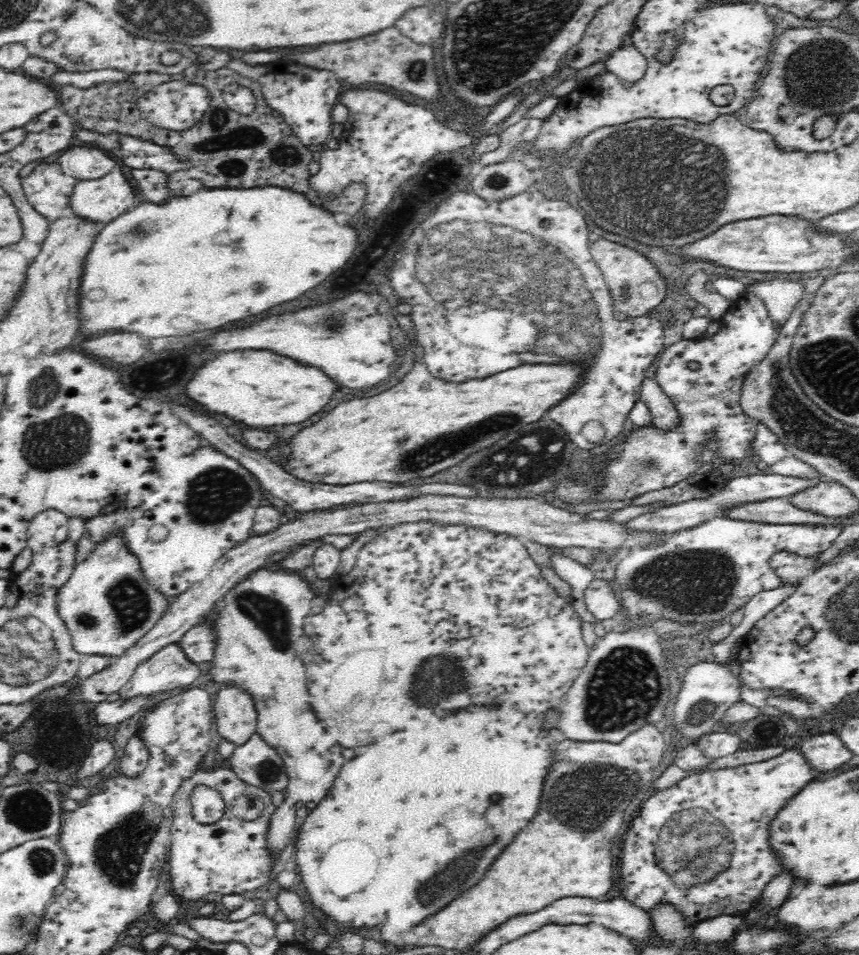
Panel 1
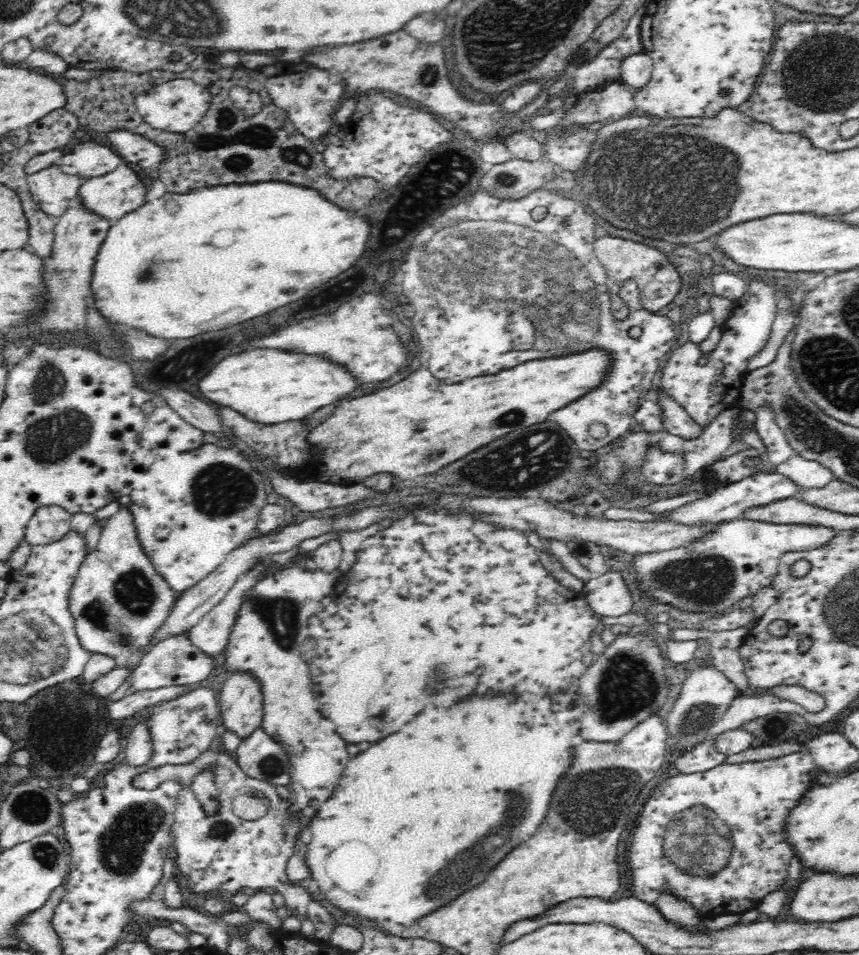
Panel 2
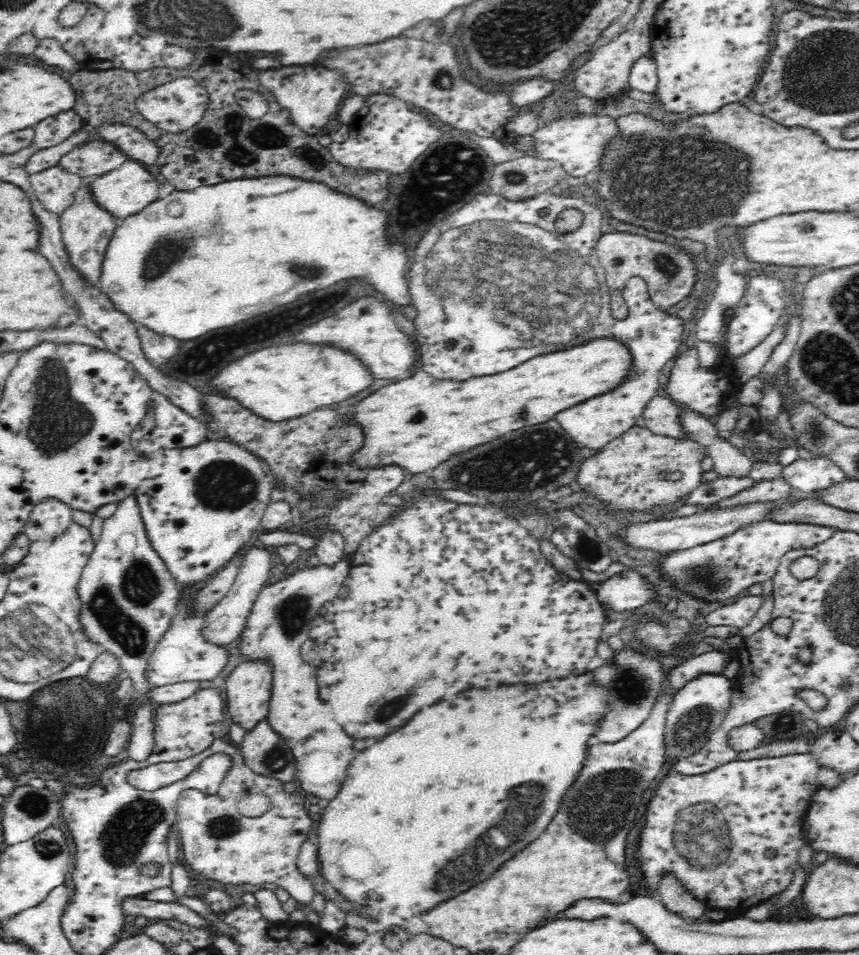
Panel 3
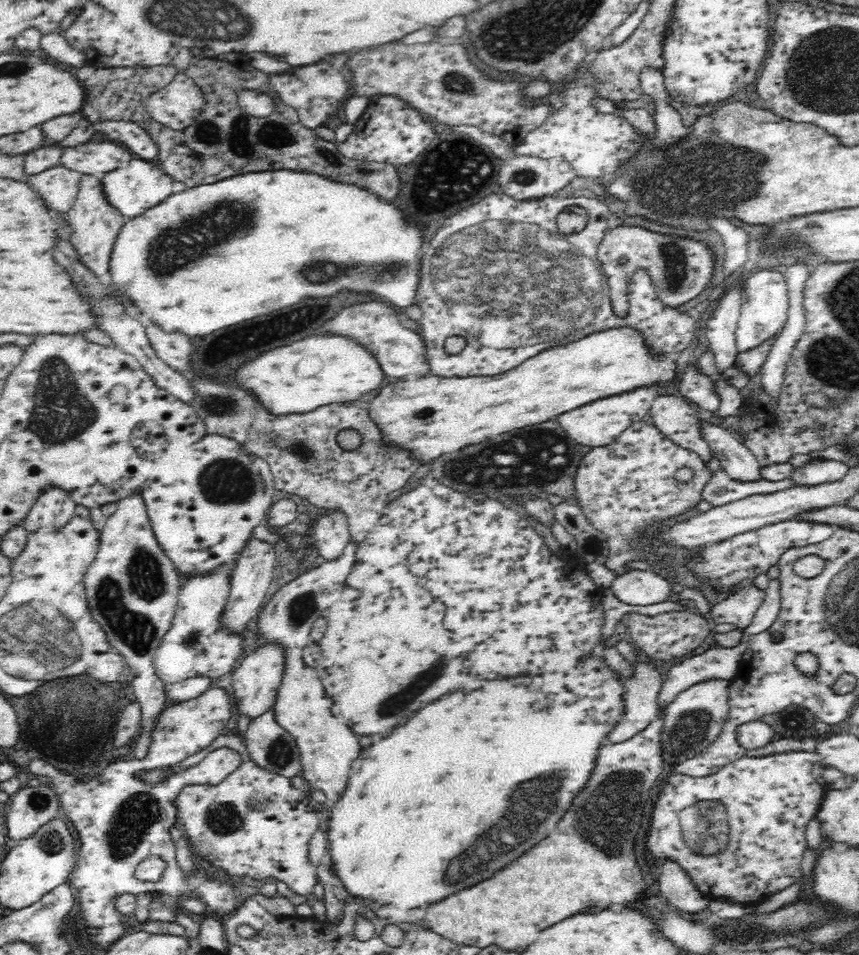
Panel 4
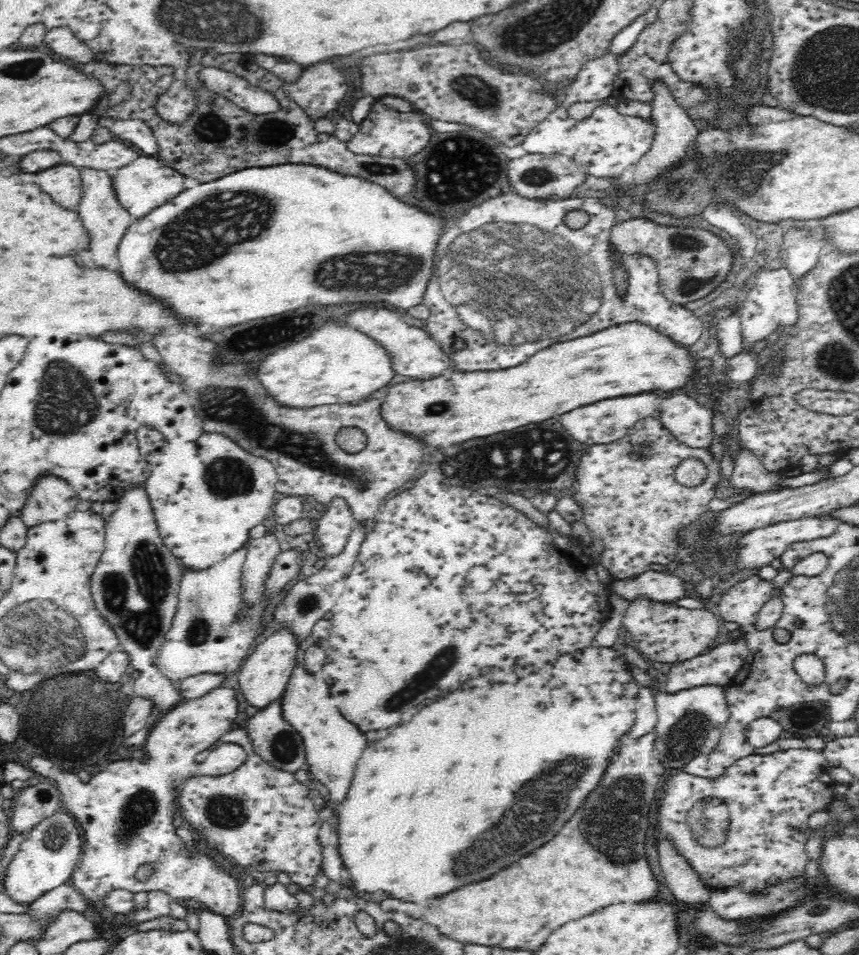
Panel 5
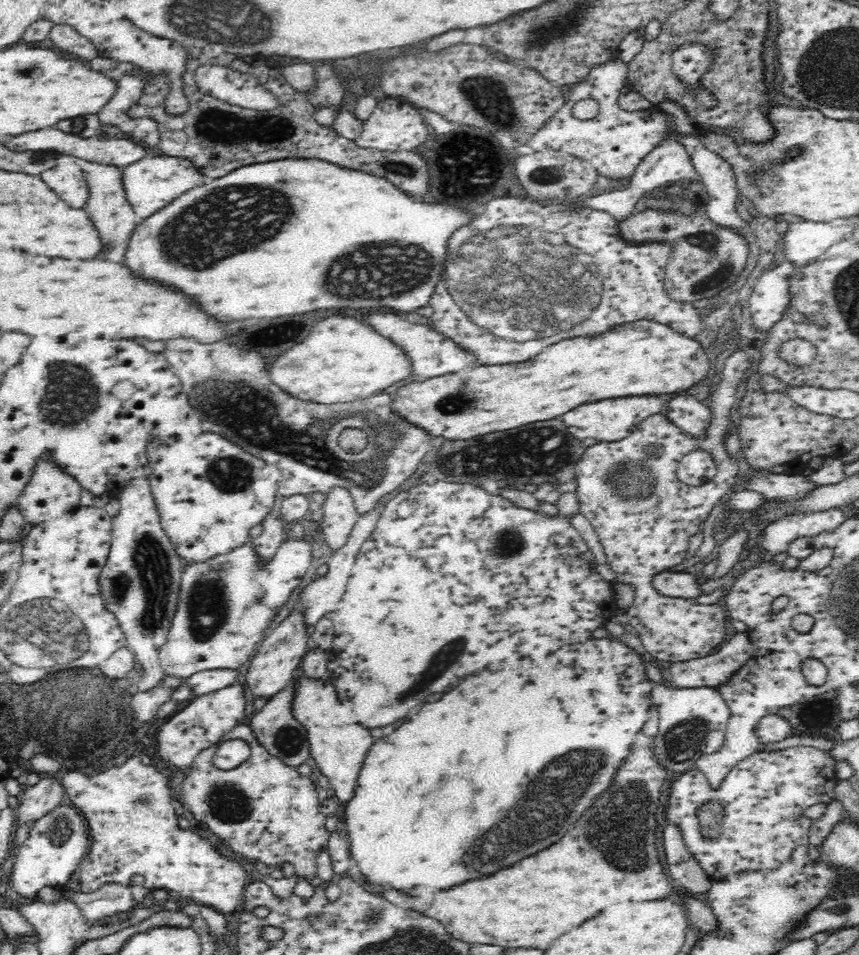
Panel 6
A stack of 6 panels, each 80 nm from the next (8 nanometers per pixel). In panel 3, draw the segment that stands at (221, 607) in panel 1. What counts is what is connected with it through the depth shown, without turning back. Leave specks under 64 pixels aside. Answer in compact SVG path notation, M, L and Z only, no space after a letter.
M345 553L334 566L322 564L316 568L300 567L294 574L262 588L238 644L242 660L272 661L274 684L267 718L282 737L290 740L298 767L295 781L300 791L306 797L312 794L329 801L340 792L348 766L356 758L354 738L346 734L332 716L328 716L331 714L330 708L326 706L328 702L320 698L316 669L308 663L304 664L300 650L309 639L310 622L320 616L326 602L338 596L353 566L350 558L352 554Z

